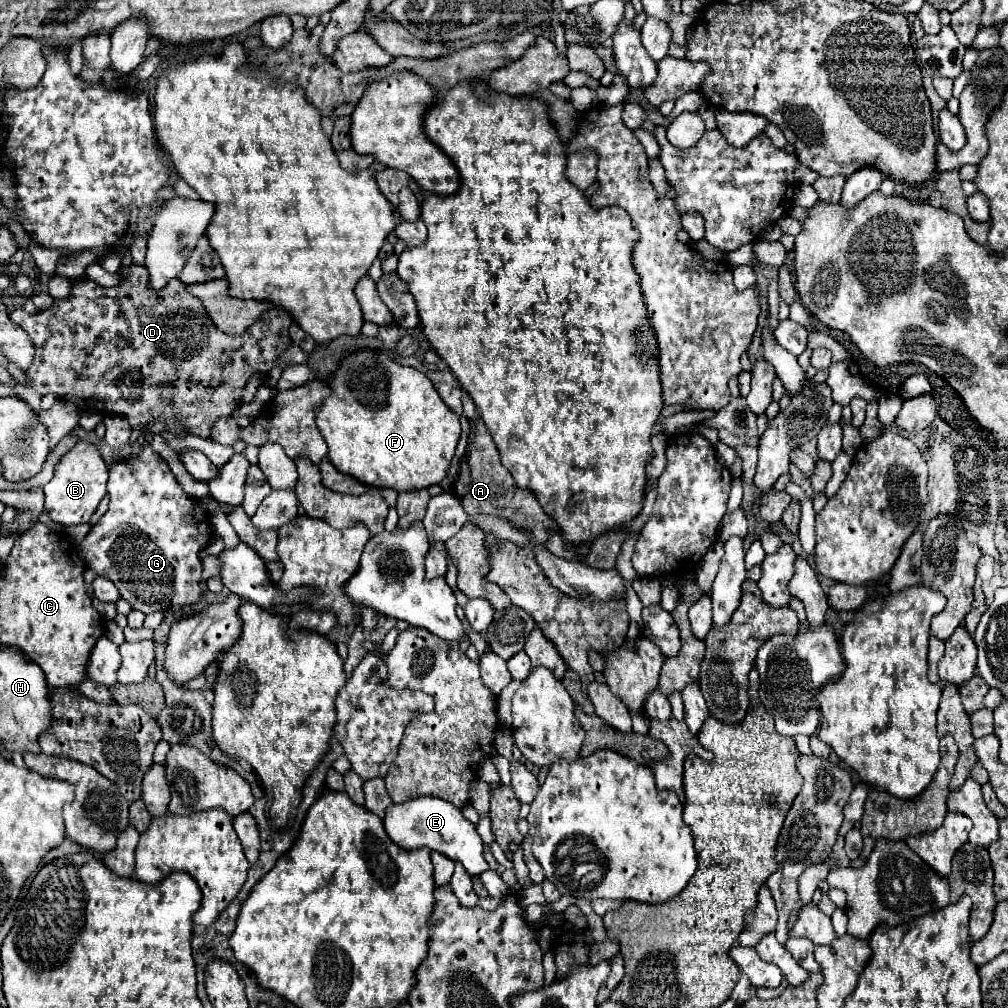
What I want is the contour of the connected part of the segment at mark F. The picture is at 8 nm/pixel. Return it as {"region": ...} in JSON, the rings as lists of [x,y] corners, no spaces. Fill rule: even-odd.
{"region":[[[361,350],[349,354],[333,378],[329,380],[331,396],[319,408],[317,428],[321,430],[327,446],[331,464],[355,480],[373,488],[393,488],[397,492],[423,490],[433,484],[441,484],[447,476],[459,442],[459,416],[451,412],[441,396],[437,394],[431,380],[407,366],[395,364],[385,352]]]}

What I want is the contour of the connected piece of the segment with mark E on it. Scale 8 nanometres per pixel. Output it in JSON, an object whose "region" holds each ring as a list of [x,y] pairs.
{"region":[[[423,796],[407,800],[403,804],[393,804],[385,812],[385,830],[389,838],[405,850],[429,848],[439,854],[445,854],[453,862],[461,862],[469,876],[477,876],[489,868],[483,858],[483,842],[475,826],[461,814],[461,810],[451,806],[451,802],[447,800]]]}

